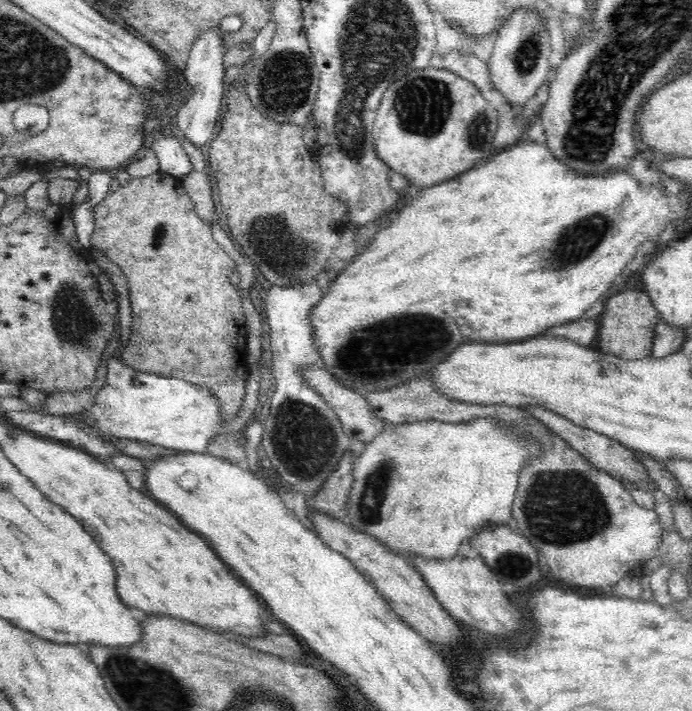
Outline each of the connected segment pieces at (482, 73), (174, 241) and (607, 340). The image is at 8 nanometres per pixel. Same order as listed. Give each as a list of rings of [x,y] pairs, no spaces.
[[[452,50],[444,58],[444,68],[461,76],[464,80],[469,80],[478,90],[494,90],[490,73],[489,64],[482,62],[472,53],[460,54]]]
[[[154,172],[144,178],[131,177],[124,186],[115,185],[106,199],[100,204],[96,204],[93,209],[94,230],[91,235],[91,247],[97,248],[104,253],[114,264],[119,266],[126,276],[129,284],[129,298],[132,307],[131,333],[129,344],[121,352],[121,358],[126,366],[134,368],[138,372],[146,372],[160,376],[174,377],[185,380],[186,382],[205,388],[214,395],[216,401],[222,407],[222,419],[230,423],[240,412],[244,397],[246,396],[246,379],[249,374],[249,366],[246,364],[246,316],[242,311],[242,300],[238,293],[237,276],[238,271],[234,260],[226,253],[222,246],[213,237],[211,225],[206,224],[194,210],[194,203],[186,193],[182,183],[162,172]]]
[[[626,290],[618,296],[612,296],[606,302],[606,310],[600,316],[598,351],[626,360],[650,357],[658,321],[657,308],[653,305],[651,298],[648,298],[646,292]]]

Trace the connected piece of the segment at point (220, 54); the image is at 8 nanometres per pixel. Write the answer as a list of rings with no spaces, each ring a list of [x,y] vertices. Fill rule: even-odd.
[[[212,27],[212,30],[206,29],[194,41],[194,46],[190,50],[188,64],[183,70],[185,80],[192,86],[193,93],[188,101],[178,110],[178,126],[184,133],[184,136],[198,148],[201,148],[212,140],[214,130],[220,114],[222,114],[222,98],[224,98],[224,73],[226,65],[224,58],[227,54],[227,48],[222,43],[222,34],[224,31],[218,27]]]

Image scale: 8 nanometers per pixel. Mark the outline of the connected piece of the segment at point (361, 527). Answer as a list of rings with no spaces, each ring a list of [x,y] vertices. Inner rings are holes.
[[[475,418],[470,423],[451,424],[438,420],[393,424],[380,432],[353,466],[353,485],[348,499],[346,522],[354,531],[368,533],[392,552],[404,557],[444,558],[458,554],[464,538],[472,539],[486,526],[507,524],[513,506],[519,474],[528,460],[542,456],[543,448],[535,439],[512,437],[494,418]]]

